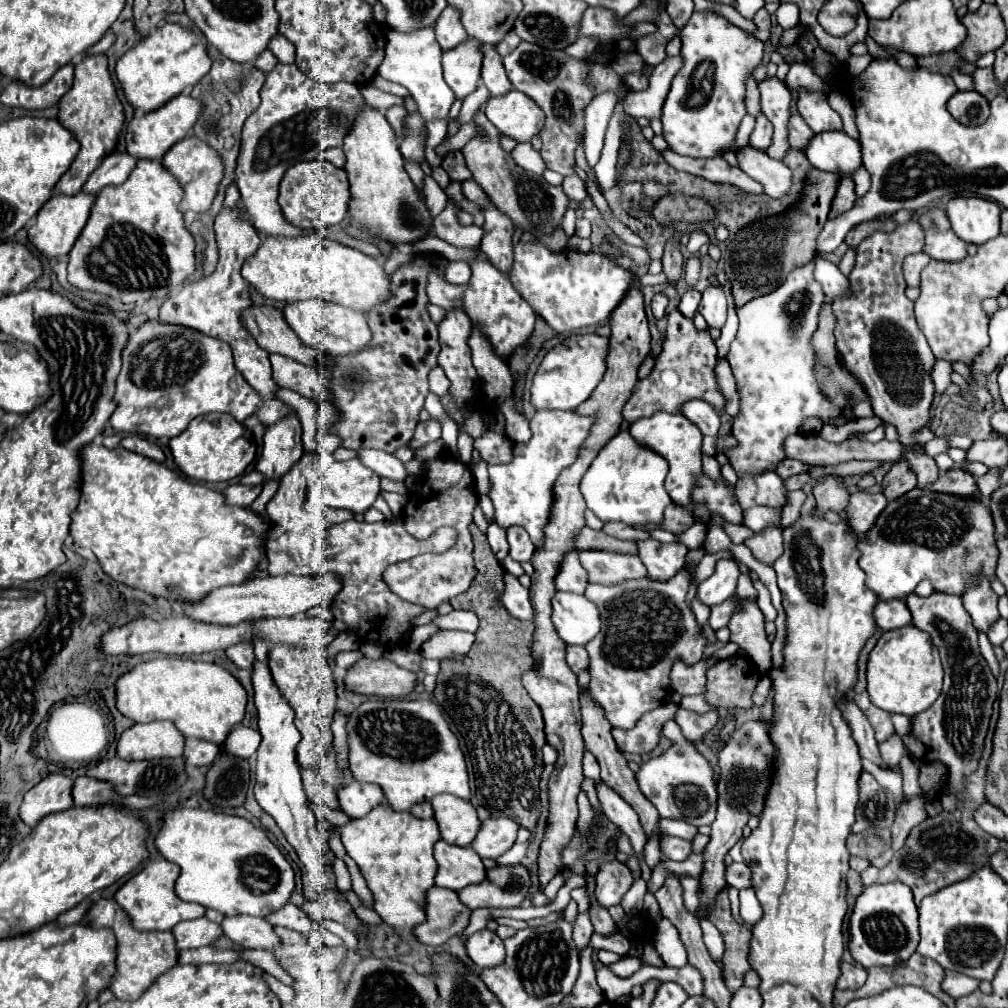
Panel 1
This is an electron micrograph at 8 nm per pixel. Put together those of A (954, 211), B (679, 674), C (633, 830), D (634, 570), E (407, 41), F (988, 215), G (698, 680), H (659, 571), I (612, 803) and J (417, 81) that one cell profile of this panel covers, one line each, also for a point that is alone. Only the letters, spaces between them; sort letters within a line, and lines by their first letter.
A F
B G
C I
D
E J
H

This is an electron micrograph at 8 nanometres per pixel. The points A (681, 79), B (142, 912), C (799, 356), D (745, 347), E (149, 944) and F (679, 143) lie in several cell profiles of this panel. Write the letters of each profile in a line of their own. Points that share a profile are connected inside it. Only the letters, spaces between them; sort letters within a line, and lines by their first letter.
A F
B
C D
E

